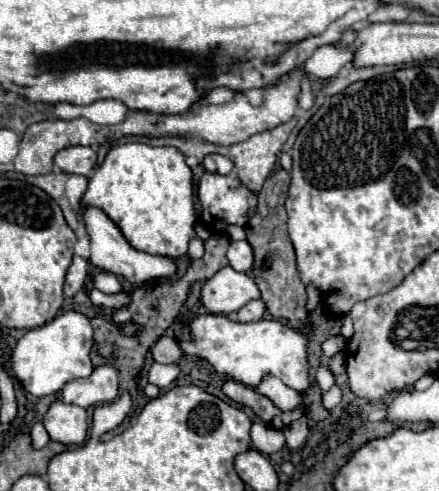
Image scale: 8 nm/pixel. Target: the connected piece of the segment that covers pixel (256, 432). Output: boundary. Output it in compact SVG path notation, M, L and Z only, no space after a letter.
M253 423L251 427L251 441L253 441L253 447L265 455L271 455L271 453L277 453L285 447L285 435L281 429L273 429L273 427L267 427L263 423Z

